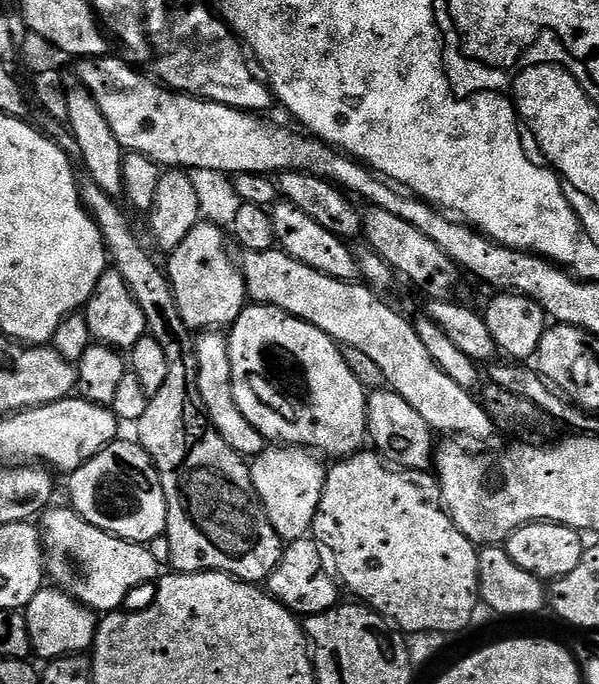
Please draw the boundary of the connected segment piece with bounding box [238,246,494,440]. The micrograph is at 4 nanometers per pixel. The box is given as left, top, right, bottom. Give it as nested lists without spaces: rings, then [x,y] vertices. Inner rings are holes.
[[[273,246],[265,252],[244,252],[239,257],[238,263],[240,273],[244,275],[244,285],[248,291],[249,301],[257,304],[269,304],[275,308],[281,308],[283,312],[289,312],[291,316],[296,316],[300,320],[310,322],[310,326],[318,326],[331,340],[344,348],[362,350],[378,366],[378,370],[384,372],[384,379],[387,387],[393,392],[402,394],[422,418],[432,427],[433,433],[443,435],[448,438],[464,438],[469,436],[472,440],[488,440],[494,433],[494,425],[490,414],[486,414],[483,403],[473,393],[462,390],[458,382],[454,382],[426,354],[426,346],[422,346],[422,338],[418,338],[416,329],[411,319],[399,316],[390,305],[384,300],[379,300],[377,293],[371,287],[360,282],[349,282],[346,280],[335,280],[302,262],[298,262],[293,256],[287,256],[281,252],[279,247]]]

